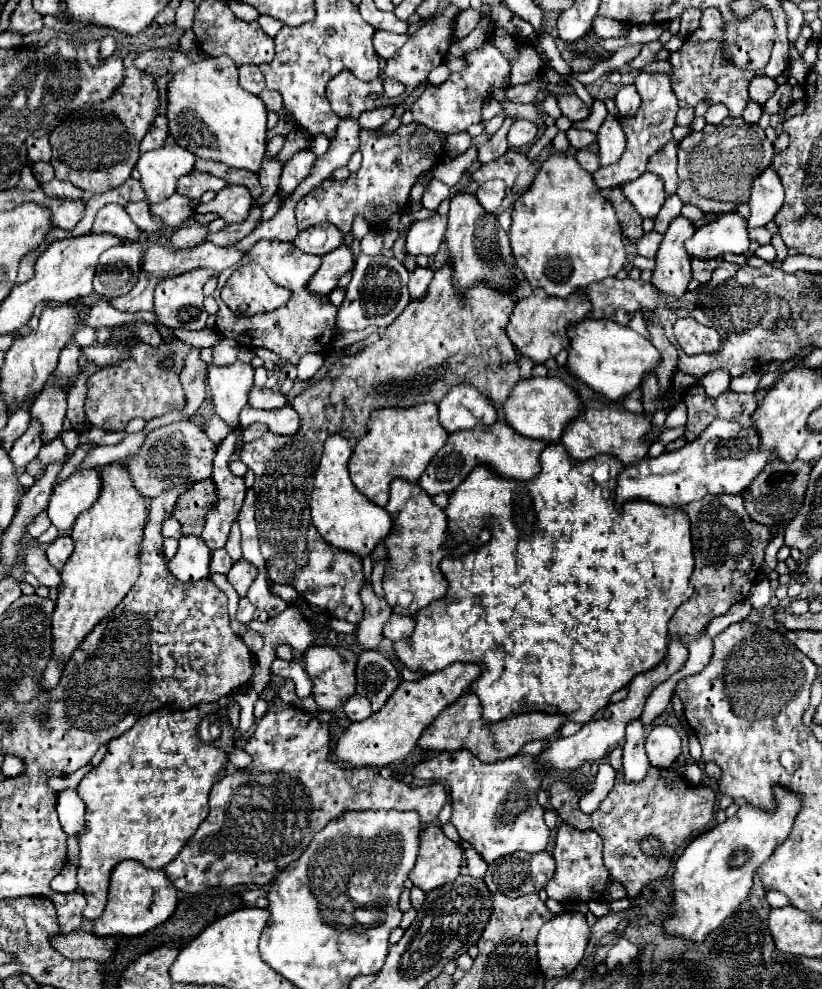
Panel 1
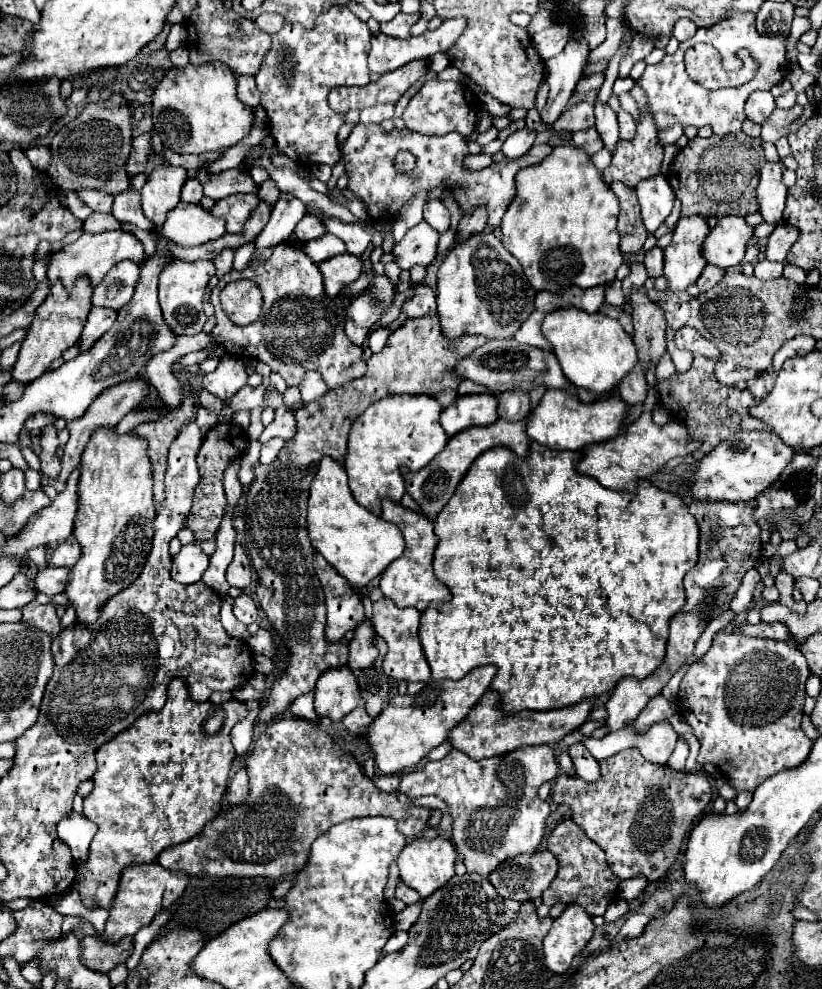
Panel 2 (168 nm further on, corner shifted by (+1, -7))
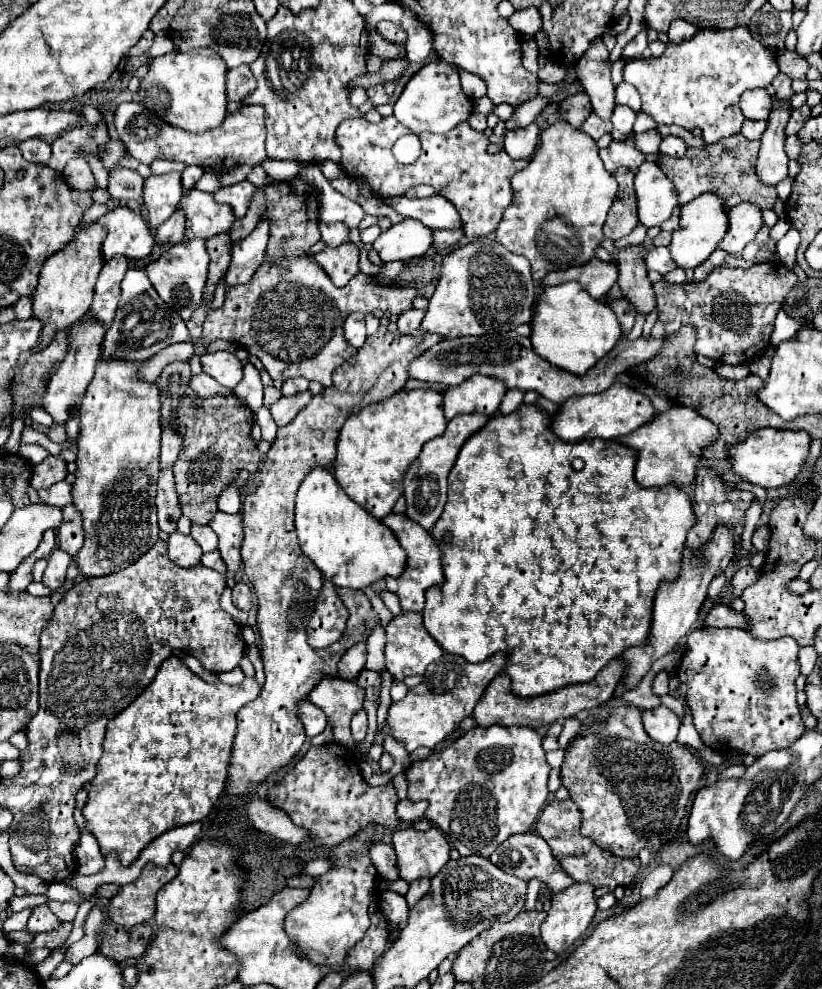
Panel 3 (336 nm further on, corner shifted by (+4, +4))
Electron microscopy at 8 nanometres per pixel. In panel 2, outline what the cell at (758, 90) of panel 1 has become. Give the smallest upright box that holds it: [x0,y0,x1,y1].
[745,91,775,123]

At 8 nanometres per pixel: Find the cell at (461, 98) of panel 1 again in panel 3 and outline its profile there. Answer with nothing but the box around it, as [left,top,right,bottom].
[394,60,474,134]

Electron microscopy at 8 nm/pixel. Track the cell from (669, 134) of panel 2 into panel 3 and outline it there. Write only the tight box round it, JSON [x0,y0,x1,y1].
[634,130,662,154]

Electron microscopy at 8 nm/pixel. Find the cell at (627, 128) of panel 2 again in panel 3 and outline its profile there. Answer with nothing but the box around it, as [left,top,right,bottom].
[610,106,636,140]

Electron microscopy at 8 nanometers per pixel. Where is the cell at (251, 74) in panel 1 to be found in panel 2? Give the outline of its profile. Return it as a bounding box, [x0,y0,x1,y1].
[237,75,259,107]

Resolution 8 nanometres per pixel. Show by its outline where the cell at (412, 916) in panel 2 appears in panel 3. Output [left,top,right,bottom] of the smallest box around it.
[406,878,430,906]

